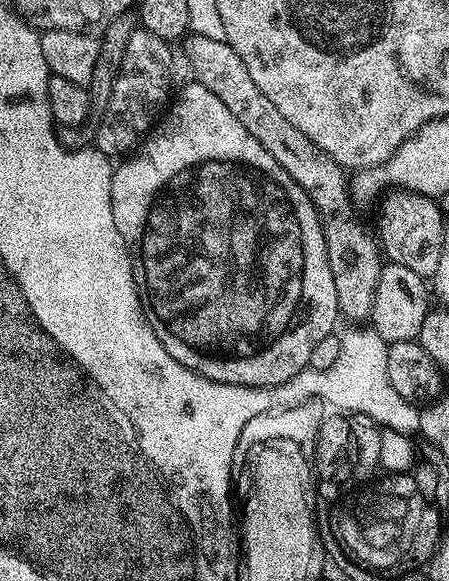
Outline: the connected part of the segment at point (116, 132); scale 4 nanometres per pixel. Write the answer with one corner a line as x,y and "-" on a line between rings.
144,28
134,31
127,43
122,70
115,79
105,119
99,125
95,146
101,153
110,156
128,155
162,117
171,101
169,85
173,82
173,54
169,50
172,50
170,43
159,36
147,32

